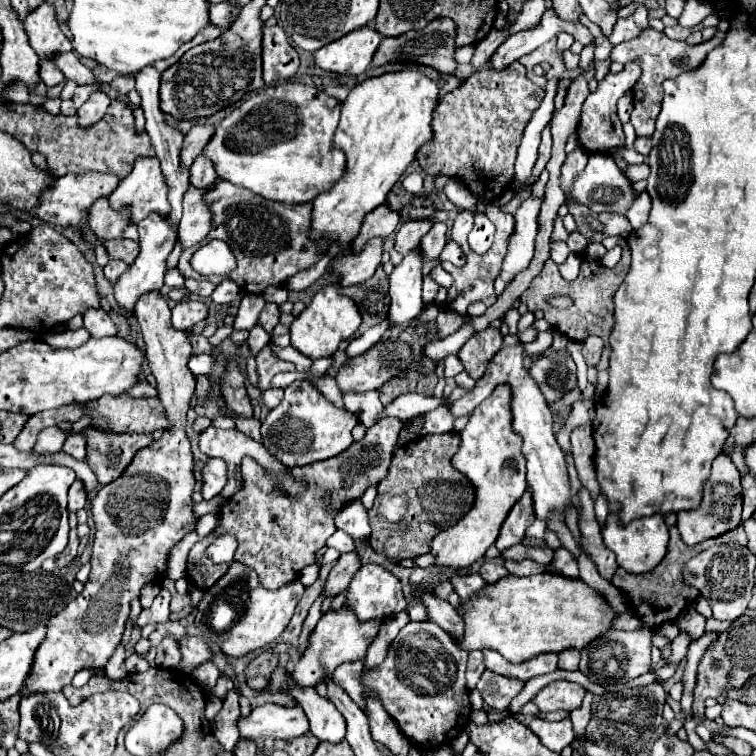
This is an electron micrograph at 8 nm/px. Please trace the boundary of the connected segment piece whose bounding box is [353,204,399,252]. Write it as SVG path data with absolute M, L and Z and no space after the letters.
M387 204L377 206L373 212L369 212L365 216L357 238L353 240L355 252L359 252L367 244L367 240L371 240L371 238L383 238L385 240L387 236L391 236L395 232L397 224L399 224L399 214L395 210L391 210Z

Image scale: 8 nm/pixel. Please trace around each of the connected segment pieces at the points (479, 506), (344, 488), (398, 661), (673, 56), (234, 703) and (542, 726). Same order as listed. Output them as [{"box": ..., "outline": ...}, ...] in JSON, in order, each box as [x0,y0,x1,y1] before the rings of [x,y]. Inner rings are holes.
[{"box":[431,384,527,570],"outline":[[[499,384],[493,394],[483,400],[469,416],[467,426],[459,432],[461,436],[461,444],[457,454],[451,458],[453,468],[457,468],[461,474],[465,474],[469,478],[469,482],[475,488],[475,502],[471,506],[471,510],[457,522],[457,526],[451,526],[449,530],[439,532],[433,542],[431,542],[431,552],[437,554],[435,566],[443,566],[443,568],[451,568],[451,570],[461,570],[465,566],[471,566],[473,562],[481,560],[483,554],[487,552],[489,546],[495,544],[497,536],[499,536],[499,528],[503,524],[503,520],[507,518],[511,506],[523,496],[523,492],[527,490],[525,486],[525,458],[521,458],[521,438],[517,438],[517,434],[513,434],[511,430],[511,390],[505,384]]]},{"box":[187,418,401,590],"outline":[[[383,418],[375,426],[367,428],[365,436],[359,442],[353,442],[349,450],[337,454],[335,458],[327,458],[323,462],[313,462],[307,466],[291,468],[289,472],[297,482],[307,484],[295,498],[289,496],[277,476],[269,474],[263,466],[259,466],[251,458],[241,460],[241,476],[243,486],[229,498],[233,510],[225,510],[225,502],[217,514],[217,528],[201,538],[187,556],[187,582],[201,590],[211,588],[223,574],[227,574],[229,564],[213,564],[205,556],[205,548],[215,540],[215,536],[223,532],[231,532],[239,548],[235,552],[235,562],[249,566],[257,572],[259,582],[267,590],[277,590],[289,582],[293,582],[293,572],[301,572],[305,566],[315,564],[315,554],[319,548],[325,546],[327,538],[337,530],[333,516],[341,510],[347,502],[353,502],[365,494],[369,486],[377,486],[389,470],[389,462],[393,450],[397,446],[397,438],[401,432],[399,418]],[[359,468],[363,472],[359,472]]]},{"box":[363,620,471,750],"outline":[[[429,620],[409,622],[391,642],[387,658],[379,666],[363,674],[363,686],[367,696],[375,696],[377,700],[381,700],[385,712],[397,722],[399,730],[403,732],[403,736],[407,736],[411,744],[421,746],[421,750],[433,750],[437,746],[449,744],[455,736],[463,732],[457,728],[463,728],[463,724],[469,722],[471,704],[465,686],[465,664],[467,664],[467,652],[461,650],[455,644],[455,640],[437,624]]]},{"box":[611,28,725,136],"outline":[[[645,28],[637,38],[621,42],[613,48],[611,52],[611,60],[629,64],[629,62],[637,62],[641,66],[641,78],[635,82],[635,86],[631,88],[633,92],[633,112],[631,112],[631,124],[635,126],[637,136],[651,136],[655,130],[655,120],[657,114],[661,110],[661,100],[663,100],[663,82],[667,78],[677,78],[683,72],[691,72],[695,68],[699,68],[703,64],[703,60],[707,58],[707,54],[719,46],[723,42],[725,34],[717,32],[711,40],[701,42],[701,44],[687,44],[681,40],[671,40],[665,36],[665,32],[657,32],[653,28]]]},{"box":[213,690,239,750],"outline":[[[231,690],[227,694],[227,698],[223,700],[223,708],[219,710],[219,714],[213,720],[213,734],[219,738],[221,746],[225,750],[233,750],[233,744],[237,744],[239,740],[239,692]]]},{"box":[527,718,573,752],"outline":[[[533,718],[527,724],[527,728],[533,734],[537,734],[537,738],[541,738],[541,744],[553,752],[561,752],[565,746],[569,746],[573,742],[573,728],[571,728],[569,718],[565,718],[561,722],[549,722],[549,720]]]}]

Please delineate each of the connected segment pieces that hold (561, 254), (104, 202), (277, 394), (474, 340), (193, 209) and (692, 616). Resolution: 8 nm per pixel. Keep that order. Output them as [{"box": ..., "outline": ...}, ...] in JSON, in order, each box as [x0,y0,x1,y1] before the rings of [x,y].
[{"box":[550,242,570,265],"outline":[[[552,242],[550,244],[550,259],[557,265],[562,264],[568,257],[570,251],[565,242]]]},{"box":[89,198,129,240],"outline":[[[99,198],[89,208],[89,228],[99,240],[115,240],[121,236],[121,230],[129,224],[125,214],[117,214],[107,198]]]},{"box":[261,390,283,410],"outline":[[[265,390],[265,392],[261,394],[261,398],[263,398],[263,404],[265,404],[269,410],[273,410],[273,408],[279,404],[279,400],[281,400],[281,394],[283,394],[283,390]]]},{"box":[457,326,503,380],"outline":[[[489,326],[481,332],[475,332],[463,344],[463,348],[457,352],[457,358],[463,362],[465,372],[473,380],[479,380],[481,374],[485,372],[485,366],[487,366],[489,358],[493,358],[493,354],[497,354],[497,350],[501,346],[503,346],[503,338],[501,338],[499,330]]]},{"box":[179,190,209,248],"outline":[[[189,190],[183,196],[183,218],[179,226],[179,240],[183,248],[199,244],[209,234],[209,210],[201,202],[203,190]]]},{"box":[677,608,705,642],"outline":[[[685,608],[685,614],[681,614],[681,618],[677,618],[677,626],[679,626],[679,632],[685,632],[691,642],[701,638],[703,632],[705,632],[705,618],[695,612],[693,608]]]}]

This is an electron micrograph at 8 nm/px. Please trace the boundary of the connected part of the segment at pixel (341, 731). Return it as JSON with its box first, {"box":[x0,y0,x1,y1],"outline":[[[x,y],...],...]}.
{"box":[289,682,345,744],"outline":[[[289,682],[289,688],[291,696],[301,704],[309,718],[311,734],[319,742],[339,744],[345,738],[345,718],[333,702],[321,698],[315,690],[293,690],[293,682]]]}

